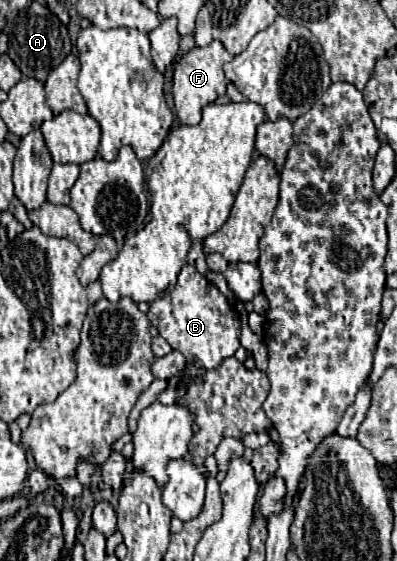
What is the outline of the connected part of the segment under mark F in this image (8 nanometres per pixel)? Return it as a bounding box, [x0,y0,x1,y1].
[173,40,233,126]

